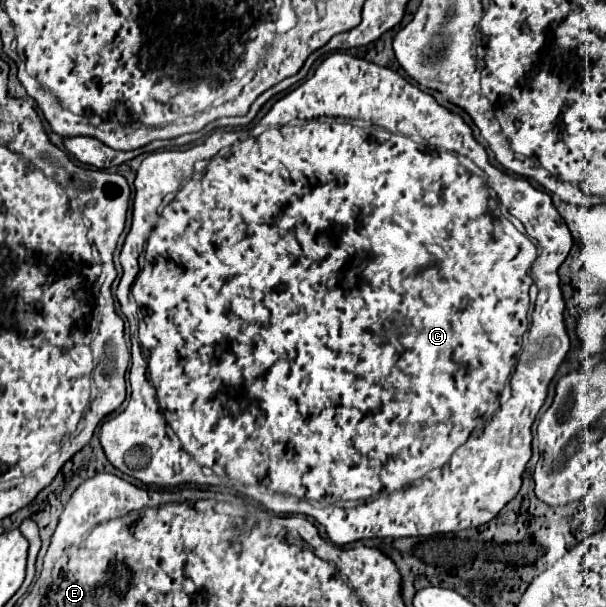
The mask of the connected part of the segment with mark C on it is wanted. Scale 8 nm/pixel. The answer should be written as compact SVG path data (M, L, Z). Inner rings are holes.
M336 51L336 53L332 53L332 55L328 55L328 57L326 57L326 59L324 59L324 61L322 61L322 63L320 63L320 67L318 67L318 69L316 69L316 71L314 71L314 75L312 75L312 77L310 77L310 79L306 79L306 81L304 81L304 83L302 83L302 85L298 85L298 87L296 87L296 89L292 89L292 91L290 91L290 93L286 93L286 95L284 95L284 97L282 97L282 99L278 99L278 101L276 101L276 103L274 103L274 105L272 105L272 109L270 109L270 111L268 111L268 113L266 113L266 115L264 115L264 117L262 117L262 119L261 119L261 120L260 120L260 121L258 121L258 122L257 122L257 123L255 123L255 124L253 124L253 125L252 125L252 126L250 126L250 127L249 127L249 128L248 128L248 129L244 129L244 130L241 130L241 131L245 131L245 132L246 132L246 133L244 133L244 132L243 132L243 133L242 133L242 135L240 135L240 131L238 131L238 130L236 130L236 131L228 131L228 133L220 133L220 131L216 131L216 133L212 133L212 135L210 135L210 137L208 137L208 139L206 139L206 141L204 141L204 143L200 143L200 145L194 145L194 147L190 147L190 149L186 149L186 151L180 151L180 149L178 149L178 151L154 151L154 153L152 153L152 155L148 155L148 157L146 157L146 159L144 159L144 161L142 161L142 165L140 165L140 167L138 167L138 175L136 175L136 181L134 181L134 185L136 185L136 197L134 197L134 217L132 217L132 229L130 229L130 233L128 233L128 235L126 235L126 241L124 241L124 245L122 245L122 251L120 251L120 265L122 265L122 271L124 271L124 273L122 273L122 279L120 279L120 283L118 283L118 289L116 289L116 299L118 299L118 301L120 301L120 309L122 309L122 313L124 313L124 315L126 315L126 317L128 317L128 321L130 321L130 327L132 327L132 333L134 333L134 331L136 331L136 303L138 303L138 319L140 319L140 344L138 344L138 343L137 343L137 342L136 342L136 341L137 341L137 338L136 338L136 337L131 337L131 339L134 339L134 340L131 340L131 341L132 341L132 347L131 347L131 367L130 367L130 389L132 389L132 393L130 393L130 401L128 401L128 407L126 407L126 409L124 409L124 411L122 411L122 413L118 413L118 415L114 415L114 417L112 417L112 419L108 419L108 421L106 421L106 423L104 423L104 425L102 425L102 429L100 429L100 443L102 443L102 447L104 447L104 453L106 453L106 457L108 457L108 461L110 461L110 463L112 463L112 465L114 465L114 467L116 467L116 469L120 469L120 471L122 471L122 473L126 473L126 475L130 475L130 477L134 477L134 479L138 479L138 481L142 481L142 483L144 483L144 485L156 485L156 487L182 487L182 485L208 485L208 486L209 486L209 485L210 485L210 486L221 486L221 485L232 485L232 487L236 487L236 482L237 482L237 483L240 483L240 493L244 493L244 495L246 495L246 496L248 496L248 497L249 497L249 498L252 498L252 499L254 499L254 500L255 500L255 501L257 501L257 502L258 502L258 503L262 503L262 506L263 506L263 507L264 507L264 508L266 508L266 509L267 509L267 510L270 510L270 511L272 511L272 512L274 512L274 513L275 513L275 514L281 514L281 515L285 515L285 514L287 514L287 513L288 513L288 514L299 514L299 513L302 513L302 514L305 514L305 515L310 515L310 517L314 517L314 519L316 519L316 521L318 521L318 523L320 523L320 525L324 525L324 529L326 529L326 533L328 533L328 537L330 537L330 541L332 541L332 543L336 543L336 545L346 545L346 543L352 543L352 541L358 541L358 539L368 539L368 537L420 537L420 535L424 535L424 537L428 537L428 535L434 535L434 533L450 533L450 531L462 531L462 529L468 529L468 527L480 527L480 525L484 525L484 523L488 523L488 521L490 521L490 519L492 519L492 517L494 517L494 515L496 515L496 513L498 513L498 511L500 511L500 509L502 509L502 507L504 507L504 505L506 505L506 503L508 503L508 501L510 501L510 499L512 499L512 497L514 497L514 495L516 495L516 493L518 493L518 491L520 491L520 487L522 487L522 473L524 473L524 471L526 471L526 465L528 465L528 461L530 461L530 457L532 457L532 447L530 447L530 443L532 443L532 433L530 433L530 427L532 427L532 423L534 423L534 419L536 419L536 413L538 413L538 411L540 411L540 407L542 407L542 405L544 405L544 399L546 399L546 391L548 391L548 385L550 385L550 381L552 381L552 377L554 377L554 375L556 375L556 371L558 371L558 367L560 367L560 363L562 363L562 361L564 361L564 357L566 357L566 353L568 353L568 349L570 349L570 337L568 337L568 329L566 329L566 323L564 323L564 299L562 299L562 291L560 291L560 277L558 277L558 267L560 267L560 265L562 265L562 263L563 263L563 262L564 262L564 259L566 259L566 255L568 255L568 251L570 251L570 247L572 247L572 235L570 235L570 231L568 231L568 227L566 227L566 223L564 223L564 219L562 219L562 217L560 217L560 213L558 213L558 211L556 211L556 207L554 207L554 205L552 205L552 199L550 199L550 197L548 197L548 193L546 193L546 191L540 191L540 189L534 189L534 187L532 187L532 185L530 185L530 183L528 183L528 181L526 181L526 179L518 179L518 177L512 177L512 175L508 175L508 173L506 173L506 171L502 171L502 169L496 169L496 167L492 167L492 165L490 165L490 161L488 161L488 155L486 155L486 151L484 151L484 147L482 147L482 145L480 145L480 143L478 143L478 141L476 141L476 139L474 139L474 133L472 133L472 129L470 129L470 127L468 127L468 125L466 125L466 123L464 123L464 119L462 119L462 117L460 117L460 115L456 115L456 113L454 113L454 111L450 111L450 109L446 109L446 107L444 107L444 105L440 105L440 103L438 103L438 101L436 101L436 99L434 99L434 97L432 97L432 95L430 95L430 93L424 93L424 91L420 91L420 89L418 89L418 87L414 87L414 85L412 85L412 83L408 83L408 81L406 81L406 79L404 79L404 77L402 77L402 75L400 75L400 73L396 73L396 71L394 71L394 69L388 69L388 67L380 67L380 65L376 65L376 63L370 63L370 61L366 61L366 59L358 59L358 57L352 57L352 55L350 55L350 54L348 54L348 53L342 53L342 52L339 52L339 51ZM318 117L342 117L342 119L352 119L352 121L340 121L340 123L338 123L338 121L310 121L310 119L318 119ZM454 153L460 153L460 155L464 155L464 157L468 157L468 159L470 159L470 161L474 161L474 163L476 163L476 165L478 165L478 167L480 167L480 169L482 169L482 171L484 171L484 173L486 173L486 175L488 175L488 185L490 185L490 187L492 187L492 189L494 189L494 191L496 191L496 195L498 195L498 199L500 199L500 203L502 203L502 205L504 205L504 207L506 207L506 209L508 209L508 211L510 211L510 213L512 213L512 215L514 215L514 217L518 217L518 219L520 219L520 221L522 221L522 225L524 225L524 227L526 227L526 233L528 233L528 237L530 237L530 239L534 239L534 241L536 241L536 243L540 243L540 247L542 247L542 251L540 251L540 255L538 255L538 259L536 259L536 247L534 247L534 243L532 243L532 241L530 241L530 239L528 239L528 237L526 237L526 235L522 235L522 233L520 233L520 231L518 231L518 229L516 229L516 227L514 227L514 225L512 225L512 223L510 223L510 221L508 221L508 219L506 219L506 217L504 217L504 215L502 215L502 211L500 211L500 209L498 209L498 205L494 205L494 207L492 207L492 209L490 209L490 191L488 191L488 187L486 187L486 183L484 183L484 181L482 181L482 177L478 177L478 175L474 175L474 173L472 173L472 171L468 171L468 169L466 169L466 167L464 167L464 165L462 165L462 163L460 163L460 161L458 161L458 157L456 157L456 155L454 155ZM144 243L146 243L146 251L144 251L144 267L142 267L142 271L140 271L140 267L138 267L138 257L140 257L140 253L142 253L142 249L144 249ZM530 267L532 267L532 277L534 277L534 283L536 283L536 285L538 285L538 299L536 299L536 305L534 305L534 313L532 313L532 327L530 327L530 331L528 331L528 345L526 345L526 347L524 347L524 349L522 349L522 351L520 351L520 345L522 345L522 335L524 335L524 333L526 333L526 331L527 331L527 330L528 330L528 327L529 327L529 323L530 323L530 321L529 321L529 319L528 319L528 311L529 311L529 307L530 307L530 299L528 299L528 289L530 289L530 285L532 285L532 277L530 277L530 275L528 275L528 271L530 271ZM510 373L512 373L512 375L511 375L511 379L510 379L510 386L511 386L511 390L512 390L512 397L510 397L510 399L508 399L508 401L506 401L506 403L504 403L504 405L502 405L502 407L500 407L500 393L502 393L502 389L504 389L504 385L506 385L506 379L508 379L508 375L510 375ZM314 501L318 501L318 503L320 503L320 505L318 505L318 507L314 507ZM342 501L360 501L360 503L348 503L348 505L346 505L346 507L342 507Z

